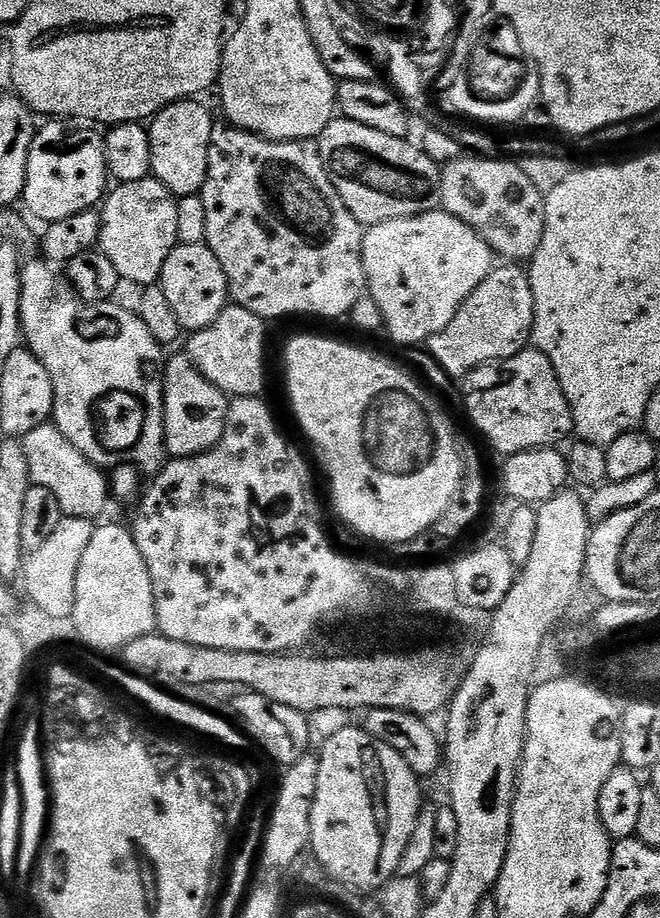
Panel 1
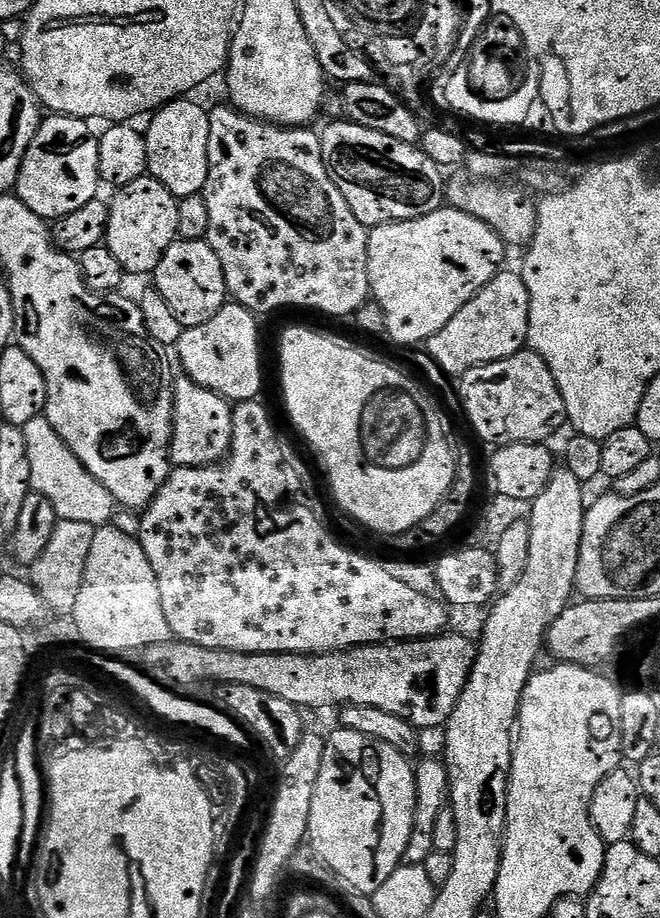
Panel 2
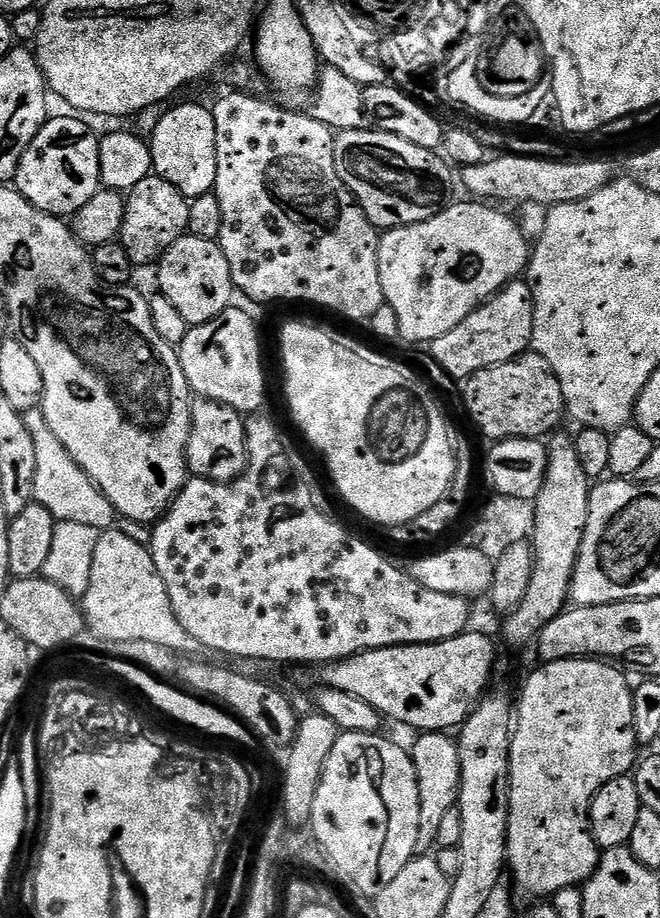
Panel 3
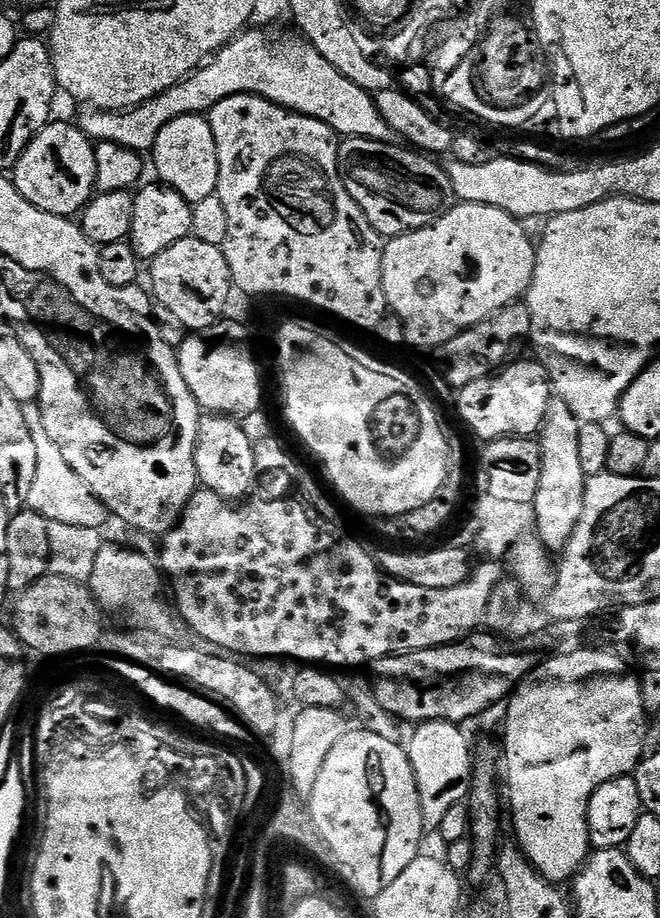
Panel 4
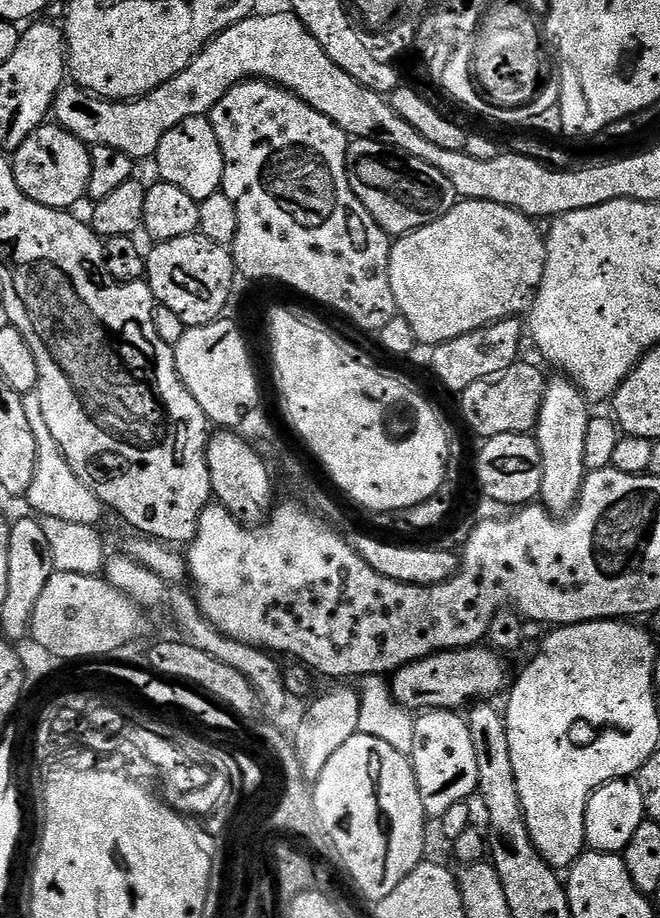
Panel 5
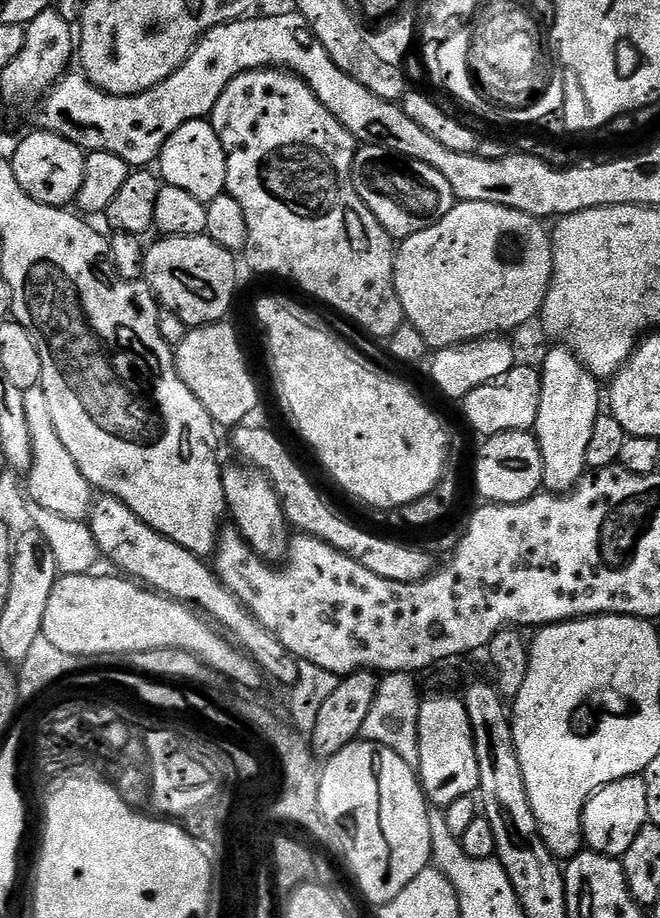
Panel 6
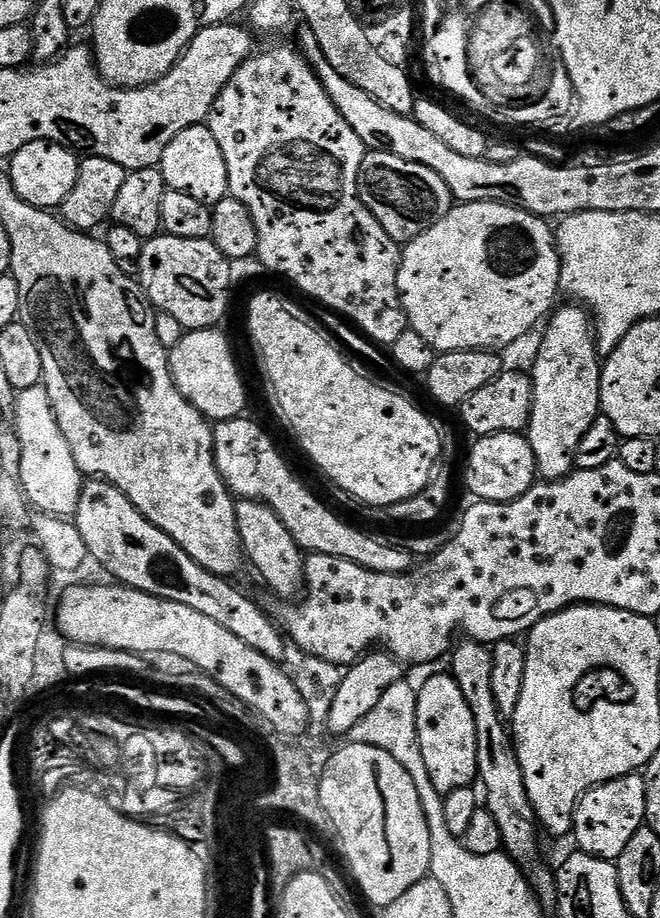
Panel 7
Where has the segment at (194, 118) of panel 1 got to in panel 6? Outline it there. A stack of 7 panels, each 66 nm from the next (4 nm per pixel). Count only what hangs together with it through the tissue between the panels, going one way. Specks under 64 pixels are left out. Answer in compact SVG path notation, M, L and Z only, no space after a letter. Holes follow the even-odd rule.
M211 119L186 122L186 126L178 126L178 130L166 138L160 151L158 175L167 187L186 190L186 194L203 204L225 195L226 150L222 150L222 142L218 142L218 134L214 134Z

